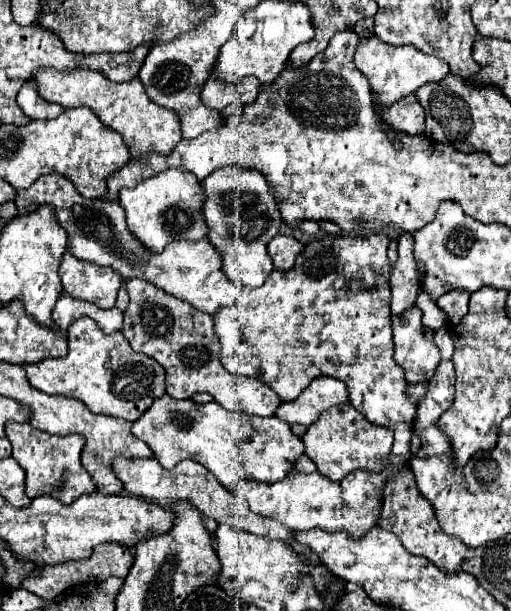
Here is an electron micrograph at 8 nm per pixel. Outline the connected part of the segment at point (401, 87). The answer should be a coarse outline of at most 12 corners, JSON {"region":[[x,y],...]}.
{"region":[[361,39],[355,65],[383,105],[449,75],[411,45]]}

